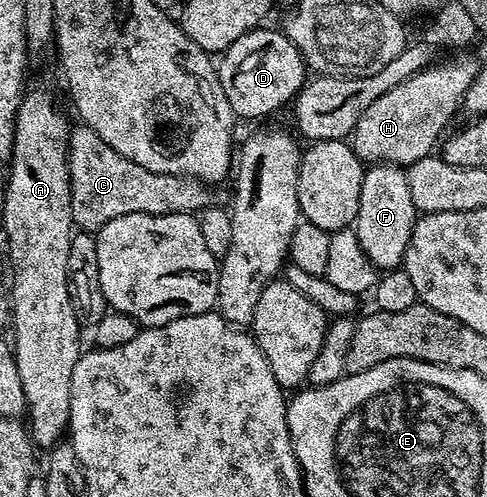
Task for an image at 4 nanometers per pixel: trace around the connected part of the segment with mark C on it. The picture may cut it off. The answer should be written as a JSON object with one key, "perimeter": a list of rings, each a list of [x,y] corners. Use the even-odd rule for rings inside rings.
{"perimeter":[[[73,127],[68,133],[68,173],[70,174],[70,210],[77,229],[97,233],[106,222],[126,214],[199,214],[213,207],[213,189],[189,176],[158,174],[122,158],[118,150],[110,150],[94,130]]]}

